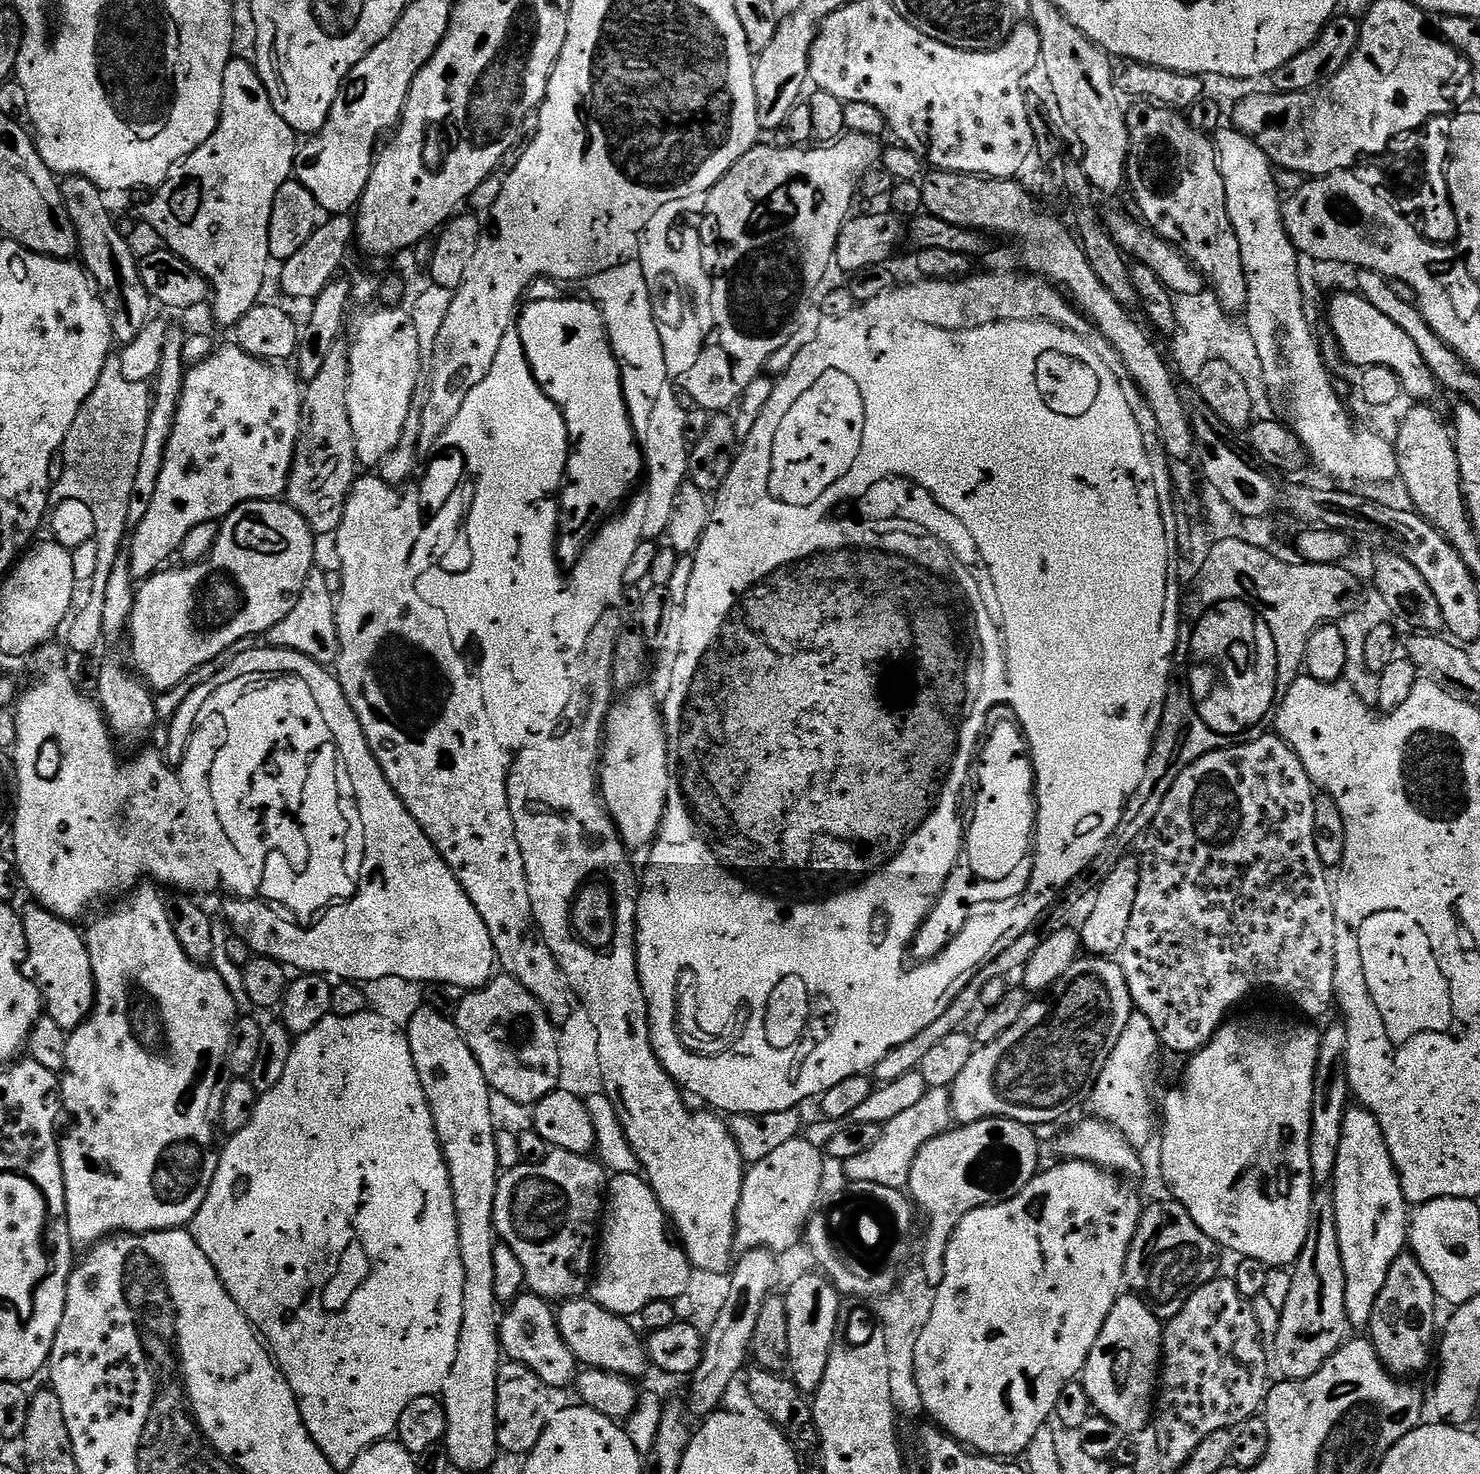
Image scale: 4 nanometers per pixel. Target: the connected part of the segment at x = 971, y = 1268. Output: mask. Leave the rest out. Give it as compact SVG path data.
M1060 1162L1057 1168L1045 1167L1017 1196L1004 1200L1001 1204L987 1204L974 1210L958 1222L948 1243L944 1259L944 1277L936 1289L936 1300L929 1322L914 1346L914 1374L918 1384L923 1411L928 1411L927 1419L942 1432L947 1432L958 1443L982 1456L1016 1458L1030 1446L1034 1434L1042 1430L1053 1419L1058 1402L1058 1394L1067 1384L1073 1383L1083 1373L1094 1342L1122 1292L1122 1273L1134 1234L1138 1230L1142 1203L1140 1196L1119 1175L1095 1164L1083 1162Z

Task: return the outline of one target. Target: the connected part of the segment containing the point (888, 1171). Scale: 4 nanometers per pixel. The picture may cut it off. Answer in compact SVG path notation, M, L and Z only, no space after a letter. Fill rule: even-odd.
M929 1088L928 1093L911 1110L898 1114L898 1118L881 1127L880 1141L866 1150L866 1154L843 1161L847 1179L853 1185L870 1182L878 1186L903 1189L910 1178L914 1158L918 1158L918 1150L922 1150L926 1142L949 1131L953 1124L951 1091L947 1088Z

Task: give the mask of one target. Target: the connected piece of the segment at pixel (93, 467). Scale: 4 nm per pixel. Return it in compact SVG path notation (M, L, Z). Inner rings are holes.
M113 354L109 356L106 366L102 366L102 374L98 374L98 386L94 386L90 398L86 398L82 410L78 410L78 418L74 418L64 439L64 469L61 472L59 469L51 485L50 496L56 502L77 499L90 508L94 514L95 541L98 546L98 568L88 588L88 601L67 625L66 648L69 653L88 656L104 640L102 606L106 606L106 582L110 582L110 570L114 570L114 562L122 555L123 548L120 547L123 544L125 547L130 532L130 494L134 494L134 478L138 478L152 397L148 384L126 382L126 378L122 378L120 357Z

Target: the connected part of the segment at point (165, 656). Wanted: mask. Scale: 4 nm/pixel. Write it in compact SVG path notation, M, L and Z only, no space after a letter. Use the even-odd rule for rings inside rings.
M283 499L251 500L238 505L229 516L224 517L220 524L218 538L214 542L212 552L206 559L197 560L194 564L184 564L179 566L180 568L169 567L167 570L161 570L139 585L132 617L128 619L126 633L126 644L132 647L133 665L131 664L131 667L136 675L145 681L149 688L157 693L162 693L171 688L181 687L187 676L194 675L199 668L206 667L211 660L218 659L223 652L229 651L228 653L231 653L233 651L231 648L235 644L240 644L243 640L250 639L251 636L263 637L275 624L282 622L282 618L286 618L286 614L290 614L290 610L294 610L294 606L304 589L304 583L308 580L308 575L314 571L312 559L316 556L316 543L318 543L317 537L314 535L312 527L306 522L306 518L302 518L302 514L298 514L298 510L294 510L292 505Z

